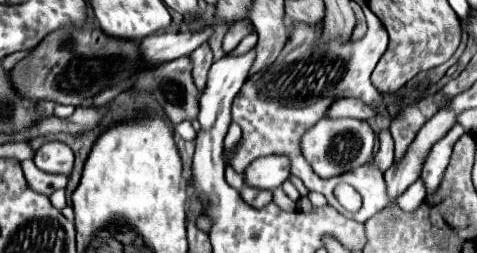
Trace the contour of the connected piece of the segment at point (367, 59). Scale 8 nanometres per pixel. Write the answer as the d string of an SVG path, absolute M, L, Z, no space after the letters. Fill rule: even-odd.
M368 16L368 34L364 38L360 38L360 42L352 42L350 38L344 40L340 36L330 42L322 42L324 38L322 38L322 32L316 32L316 24L308 24L308 22L292 24L290 38L288 38L286 46L282 48L280 56L276 58L276 62L266 66L258 74L252 74L234 98L232 122L236 122L242 128L242 138L236 146L230 166L238 174L242 174L246 170L246 166L260 156L280 154L280 156L290 158L290 164L292 164L290 172L294 176L298 176L306 184L308 190L324 194L328 204L332 204L346 218L364 224L368 218L372 218L376 212L380 212L384 208L382 172L376 172L376 168L372 168L370 164L364 164L356 172L348 172L344 176L324 180L324 178L316 176L314 170L306 164L306 160L300 152L300 146L298 146L300 136L304 134L304 128L308 128L308 126L316 124L316 120L324 118L326 116L324 112L328 112L328 108L332 106L332 102L336 98L344 98L344 96L360 98L362 102L372 106L380 116L388 118L390 122L394 120L394 116L388 112L388 108L382 106L384 96L376 90L376 86L370 80L372 70L376 68L378 60L382 58L382 54L388 48L388 32L384 30L384 24L378 22L378 26L374 26L374 22L378 22L378 20L374 16ZM340 182L354 186L358 190L358 194L362 196L362 208L358 210L358 214L348 214L334 198L334 188Z

